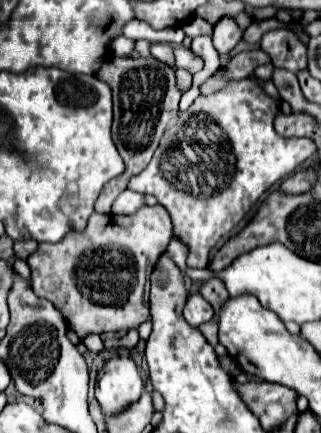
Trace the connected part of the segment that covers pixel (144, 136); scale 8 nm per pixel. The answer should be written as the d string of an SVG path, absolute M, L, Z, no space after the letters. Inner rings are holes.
M153 56L147 58L111 58L103 62L103 68L95 74L99 80L107 82L113 90L113 142L125 162L125 172L113 180L109 180L101 192L101 196L95 202L95 212L109 214L111 204L115 198L127 188L129 178L139 174L153 158L155 148L159 146L159 140L165 132L167 122L177 116L177 106L181 100L181 90L177 86L175 68L159 62Z

